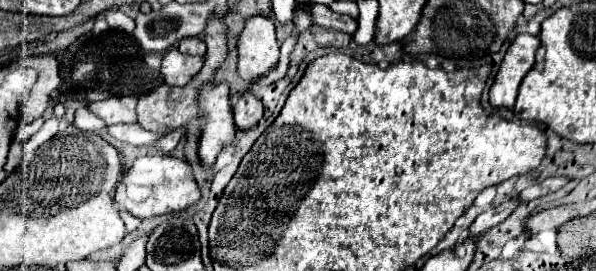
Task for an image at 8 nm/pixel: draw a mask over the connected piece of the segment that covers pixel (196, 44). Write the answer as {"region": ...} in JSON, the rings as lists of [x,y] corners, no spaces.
{"region":[[[183,39],[177,47],[183,55],[201,55],[205,57],[205,43],[201,39]]]}

